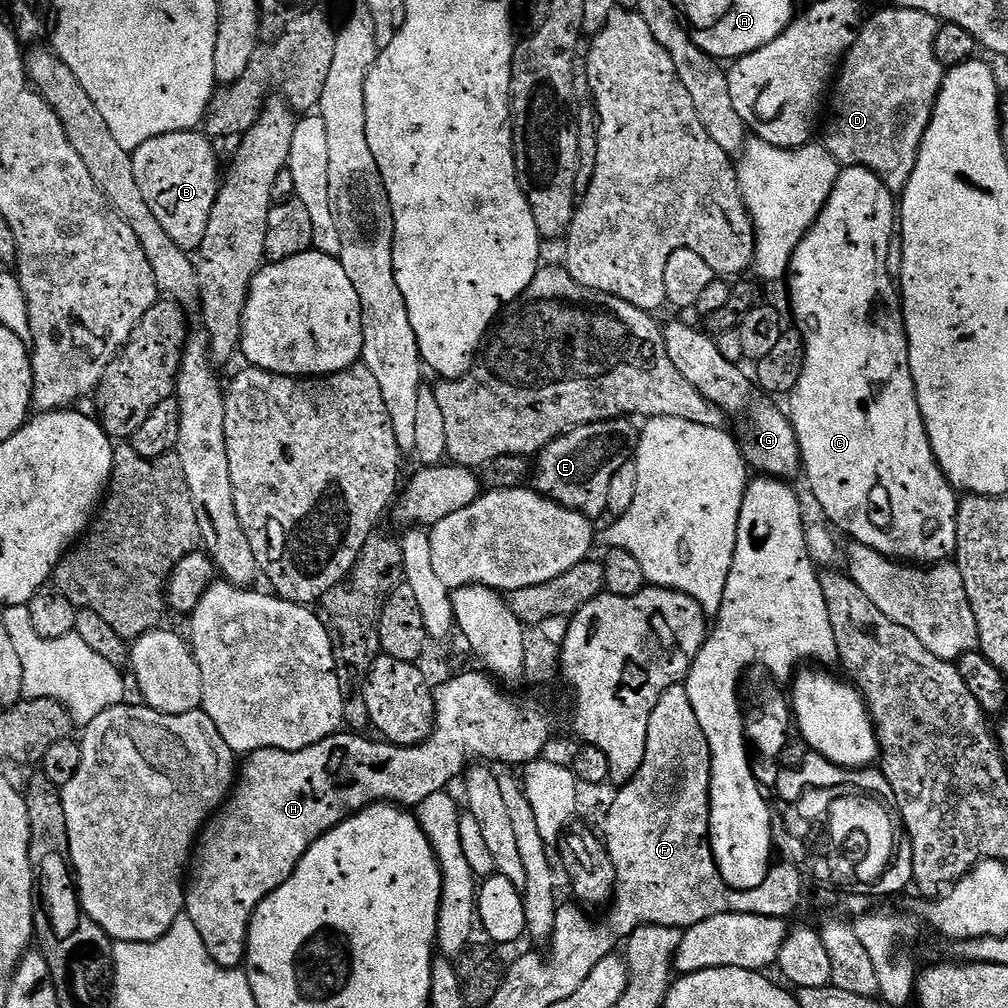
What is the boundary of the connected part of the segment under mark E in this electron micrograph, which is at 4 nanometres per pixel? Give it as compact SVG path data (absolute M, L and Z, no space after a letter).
M628 418L587 424L550 442L538 453L534 464L536 491L586 517L605 515L608 512L610 481L624 464L633 459L636 451L638 428L632 424L635 423Z

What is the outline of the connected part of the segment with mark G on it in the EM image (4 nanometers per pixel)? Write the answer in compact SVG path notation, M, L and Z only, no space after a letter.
M680 320L673 324L665 323L663 330L666 354L670 354L670 362L674 362L682 378L697 388L702 398L718 406L718 410L722 410L729 421L736 420L734 435L749 469L760 476L771 476L785 482L795 481L795 476L801 475L802 465L798 438L791 419L781 409L780 413L771 404L771 399L757 391L749 373L747 376L740 364L726 362L726 358L722 358L711 335L702 330L699 332Z

